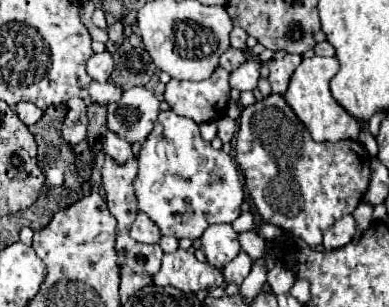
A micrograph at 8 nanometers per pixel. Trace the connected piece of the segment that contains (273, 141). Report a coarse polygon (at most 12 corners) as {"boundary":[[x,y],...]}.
{"boundary":[[278,93],[234,151],[262,219],[310,247],[370,183],[360,141],[314,141]]}

